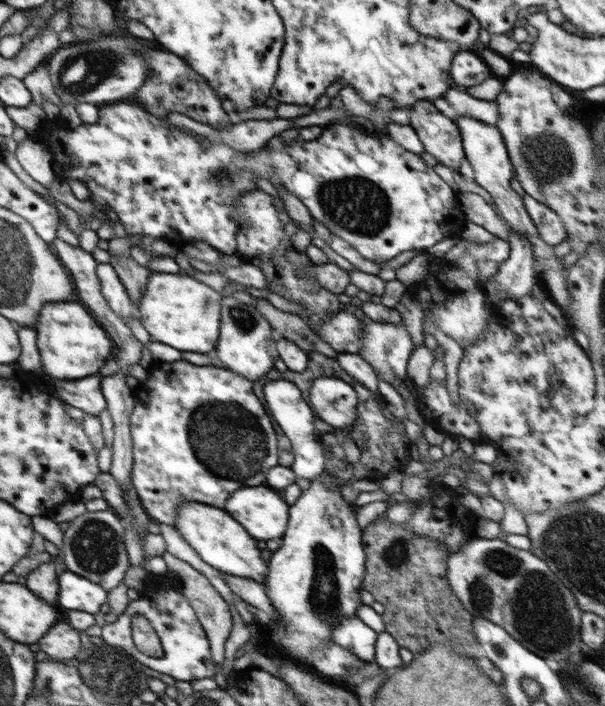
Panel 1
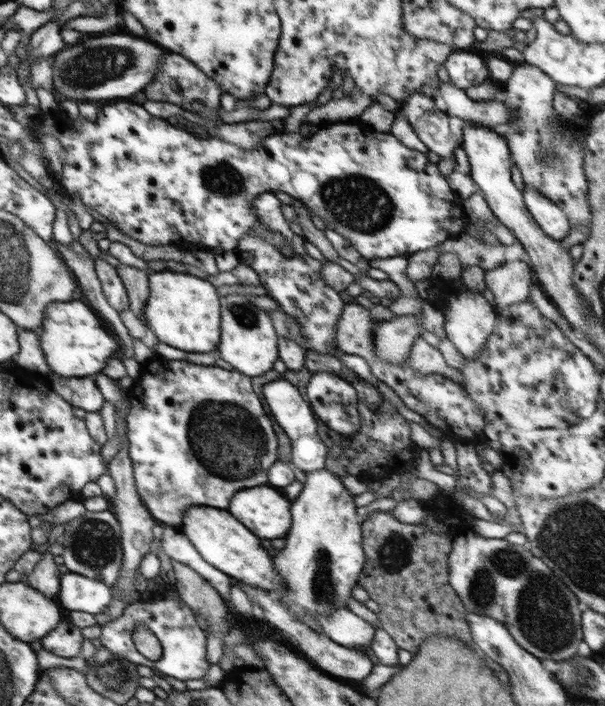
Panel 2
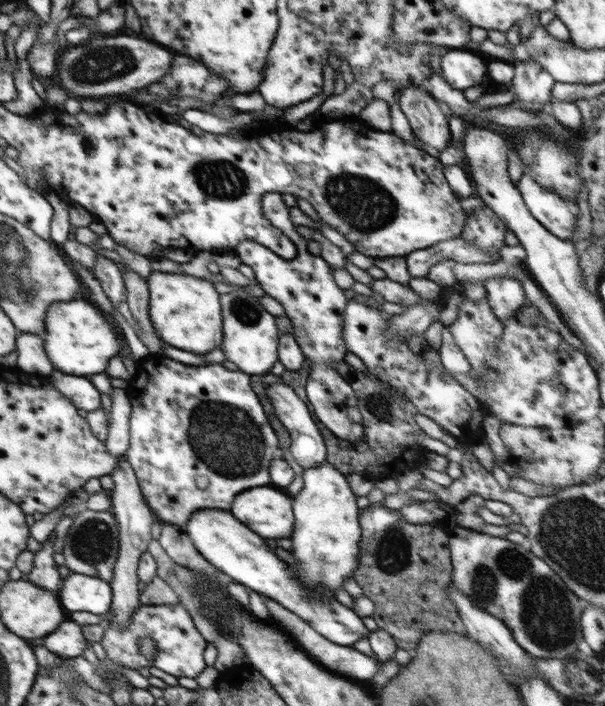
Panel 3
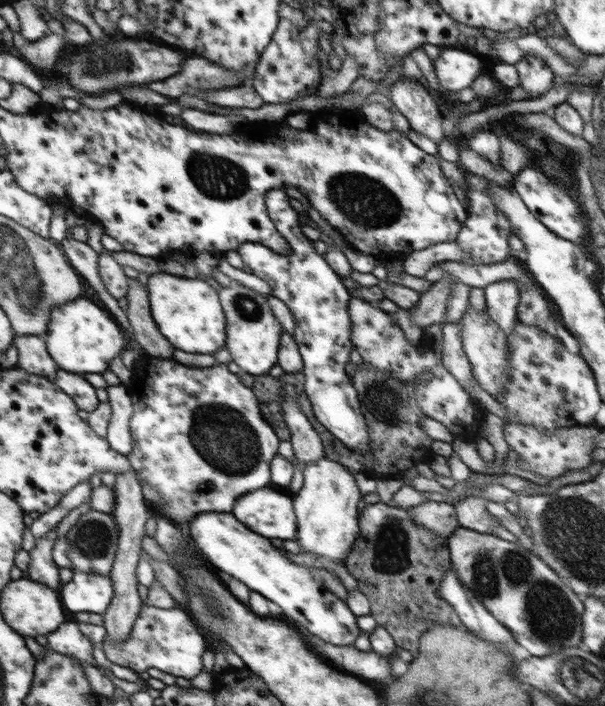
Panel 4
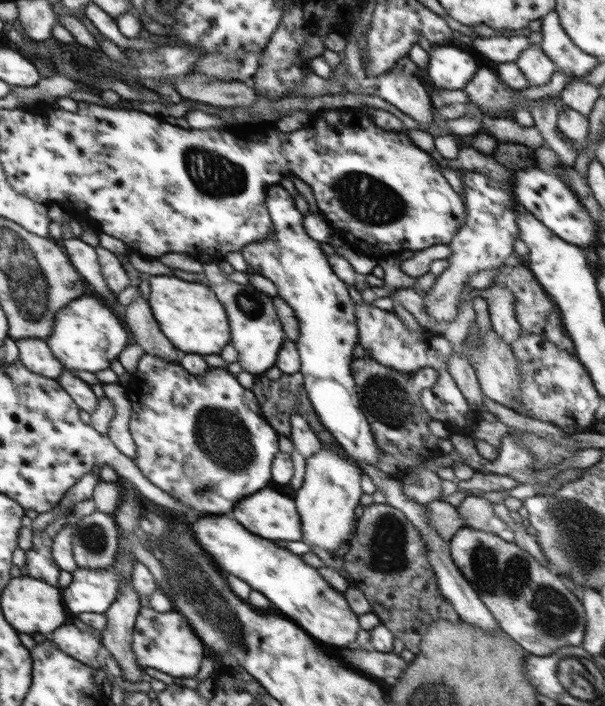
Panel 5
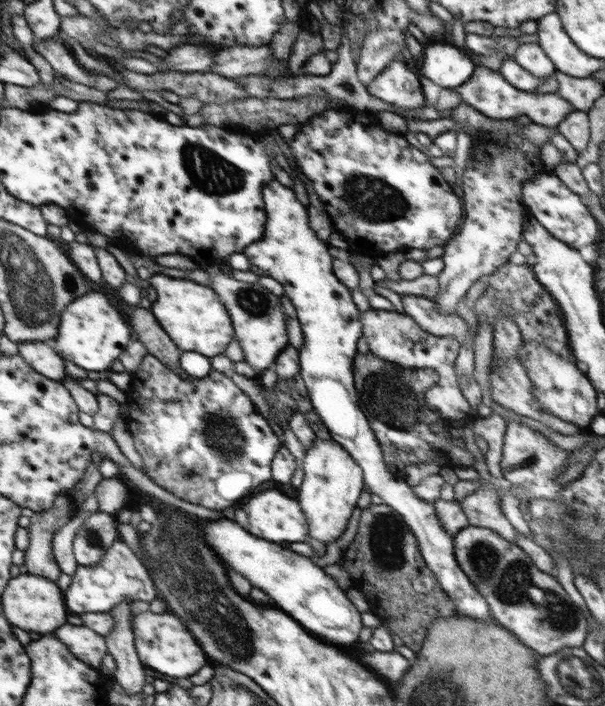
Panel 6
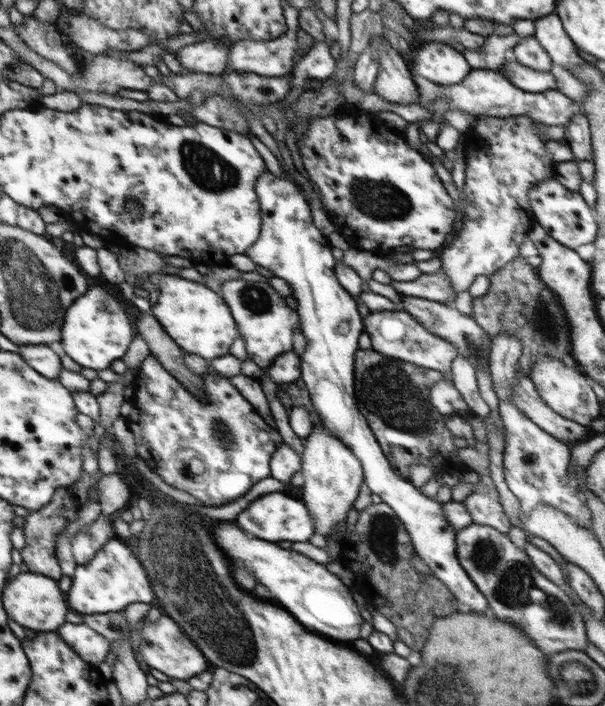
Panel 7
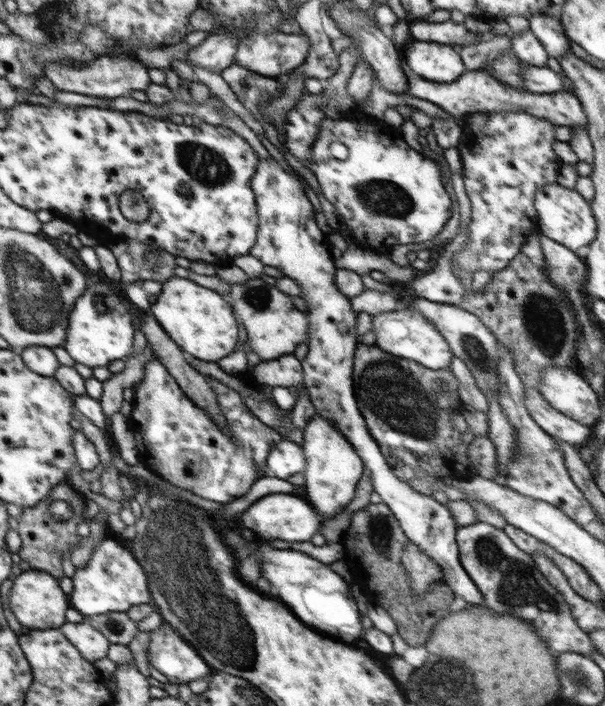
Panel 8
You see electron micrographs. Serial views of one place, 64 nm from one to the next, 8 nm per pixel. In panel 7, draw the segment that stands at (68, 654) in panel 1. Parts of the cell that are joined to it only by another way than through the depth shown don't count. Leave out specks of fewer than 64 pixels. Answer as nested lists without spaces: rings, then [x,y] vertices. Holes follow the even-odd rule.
[[[65,624],[57,631],[65,641],[73,646],[85,661],[91,664],[98,664],[106,658],[106,650],[111,646],[111,642],[106,637],[100,636],[97,630],[90,628],[87,624]]]

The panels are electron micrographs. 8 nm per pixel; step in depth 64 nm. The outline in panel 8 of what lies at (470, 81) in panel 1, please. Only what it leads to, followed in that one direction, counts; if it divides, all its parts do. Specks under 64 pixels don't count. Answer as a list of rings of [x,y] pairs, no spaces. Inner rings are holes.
[[[410,38],[401,52],[410,70],[435,83],[454,82],[467,70],[451,45]]]

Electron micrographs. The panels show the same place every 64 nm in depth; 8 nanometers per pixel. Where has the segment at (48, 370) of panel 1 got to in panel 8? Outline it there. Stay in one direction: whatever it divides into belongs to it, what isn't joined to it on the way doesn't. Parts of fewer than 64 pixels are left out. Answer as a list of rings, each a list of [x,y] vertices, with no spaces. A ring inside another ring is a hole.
[[[92,283],[82,300],[78,300],[78,308],[74,308],[74,320],[70,320],[70,344],[64,343],[63,348],[75,362],[84,366],[107,367],[113,360],[130,356],[134,339],[134,324],[126,304],[110,286]]]

